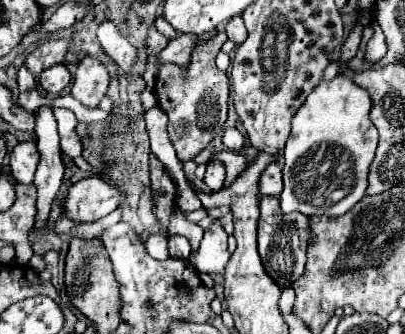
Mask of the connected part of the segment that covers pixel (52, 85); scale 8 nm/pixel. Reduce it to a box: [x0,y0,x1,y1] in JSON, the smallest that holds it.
[39,64,71,92]

